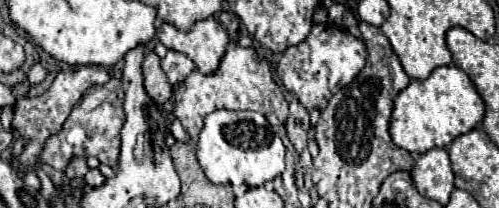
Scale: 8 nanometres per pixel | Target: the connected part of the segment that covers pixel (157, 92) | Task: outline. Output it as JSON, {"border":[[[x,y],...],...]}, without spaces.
{"border":[[[149,52],[143,60],[143,76],[145,76],[145,90],[147,94],[157,102],[163,104],[171,98],[171,84],[165,76],[165,72],[159,66],[159,56],[155,52]]]}

